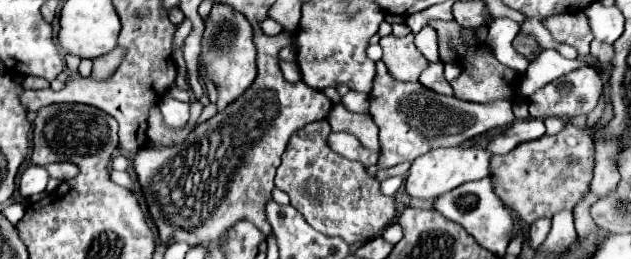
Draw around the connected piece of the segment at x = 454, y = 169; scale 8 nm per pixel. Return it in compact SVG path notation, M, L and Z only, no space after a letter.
M451 147L451 149L433 149L421 157L417 157L409 169L409 177L405 181L405 189L411 197L419 199L435 199L447 191L453 191L455 187L467 183L467 181L477 181L483 177L489 177L489 163L491 163L491 153L487 149L479 147Z

